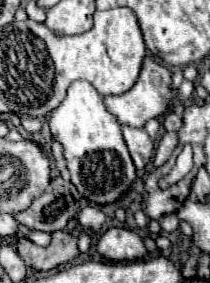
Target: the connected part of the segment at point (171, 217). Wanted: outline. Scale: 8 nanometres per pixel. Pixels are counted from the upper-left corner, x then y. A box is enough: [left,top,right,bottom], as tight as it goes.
[159,213,180,233]

